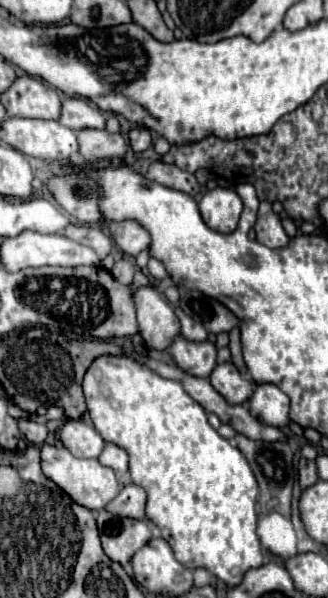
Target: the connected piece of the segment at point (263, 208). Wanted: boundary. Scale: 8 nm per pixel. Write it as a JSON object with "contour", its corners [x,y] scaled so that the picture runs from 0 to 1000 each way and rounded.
{"contour":[[[799,336],[793,339],[787,366],[774,373],[774,386],[780,386],[780,400],[799,410],[829,413],[829,416],[860,413],[860,410],[878,410],[878,403],[884,403],[884,396],[860,383],[854,363],[829,353],[829,343],[817,336]]]}

